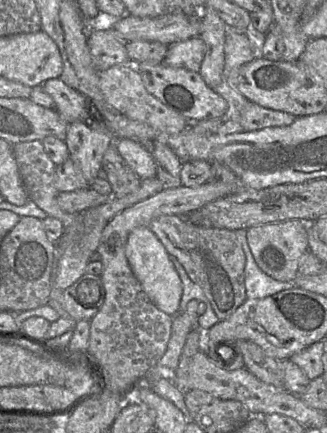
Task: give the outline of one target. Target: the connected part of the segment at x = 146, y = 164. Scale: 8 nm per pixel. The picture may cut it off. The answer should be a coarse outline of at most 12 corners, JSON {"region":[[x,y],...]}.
{"region":[[115,139],[140,180],[156,176],[153,156],[135,139]]}

